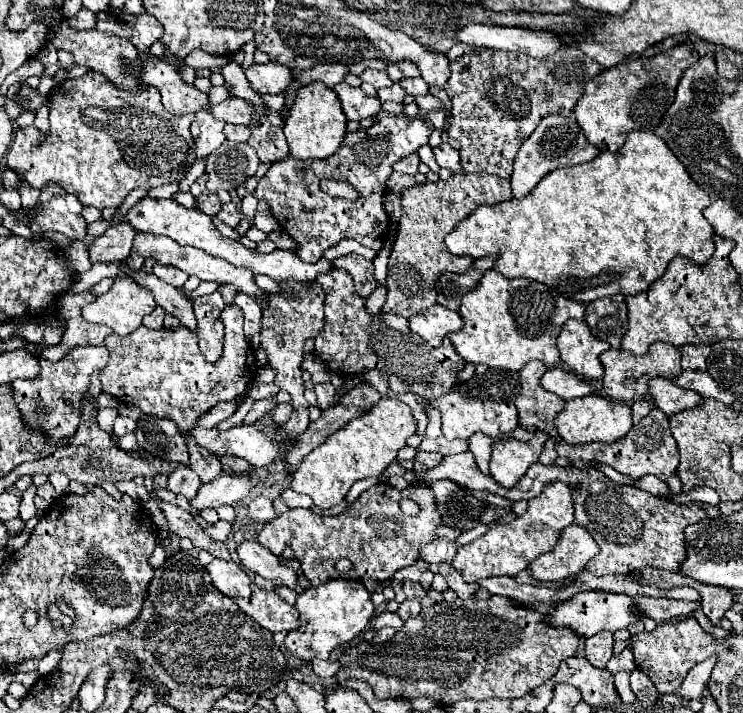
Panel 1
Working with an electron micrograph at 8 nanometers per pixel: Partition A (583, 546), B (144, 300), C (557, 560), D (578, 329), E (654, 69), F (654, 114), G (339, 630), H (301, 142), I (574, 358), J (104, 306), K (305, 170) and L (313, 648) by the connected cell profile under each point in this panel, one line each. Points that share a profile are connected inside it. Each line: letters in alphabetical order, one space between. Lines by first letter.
A C
B J
D I
E F
G L
H
K

